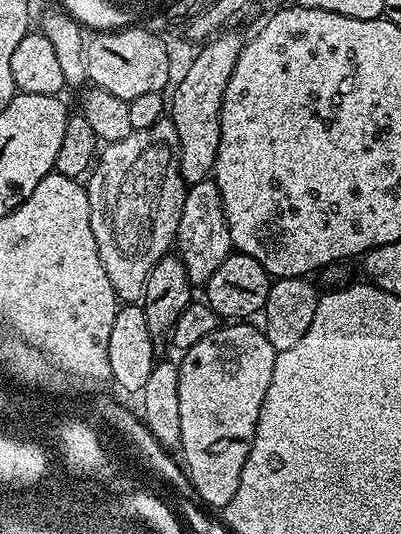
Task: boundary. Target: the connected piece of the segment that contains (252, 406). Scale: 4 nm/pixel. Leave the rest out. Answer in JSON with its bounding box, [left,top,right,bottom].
[178,323,275,510]

